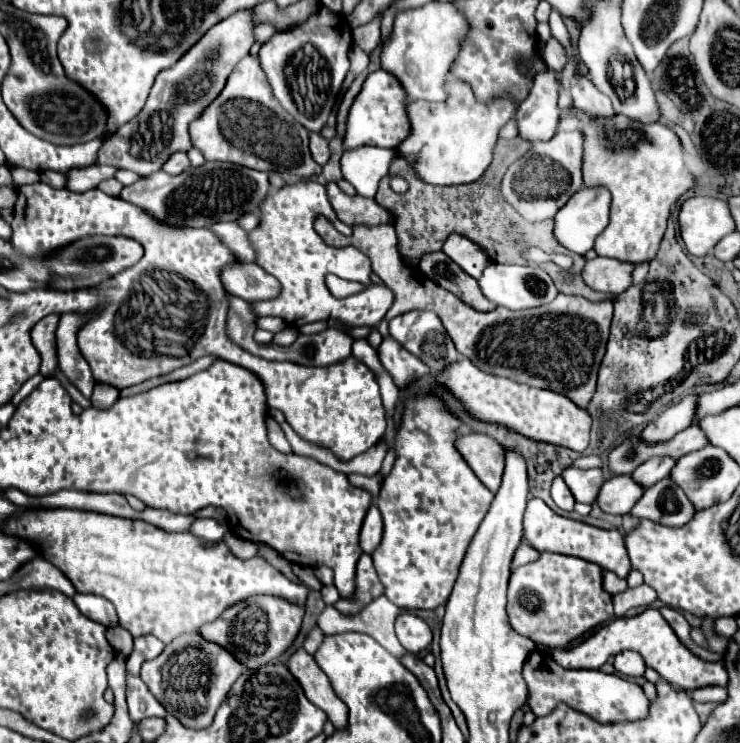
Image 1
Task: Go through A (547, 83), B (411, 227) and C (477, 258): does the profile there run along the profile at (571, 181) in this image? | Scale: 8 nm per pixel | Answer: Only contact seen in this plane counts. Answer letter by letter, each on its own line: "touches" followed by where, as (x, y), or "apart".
A: touches (542, 140)
B: touches (509, 203)
C: apart

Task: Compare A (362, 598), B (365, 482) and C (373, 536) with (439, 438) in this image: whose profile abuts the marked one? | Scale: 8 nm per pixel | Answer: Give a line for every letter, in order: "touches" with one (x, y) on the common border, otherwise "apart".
A: touches (378, 574)
B: touches (380, 489)
C: touches (382, 530)

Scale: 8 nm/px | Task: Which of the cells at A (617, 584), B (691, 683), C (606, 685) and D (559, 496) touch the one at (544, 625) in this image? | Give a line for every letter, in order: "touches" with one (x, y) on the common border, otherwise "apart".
A: touches (604, 585)
B: touches (583, 637)
C: touches (544, 648)
D: apart

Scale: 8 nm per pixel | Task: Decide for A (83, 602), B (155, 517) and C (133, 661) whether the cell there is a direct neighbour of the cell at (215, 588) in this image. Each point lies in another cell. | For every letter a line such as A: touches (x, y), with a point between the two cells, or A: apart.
A: touches (106, 599)
B: touches (161, 528)
C: touches (153, 636)

